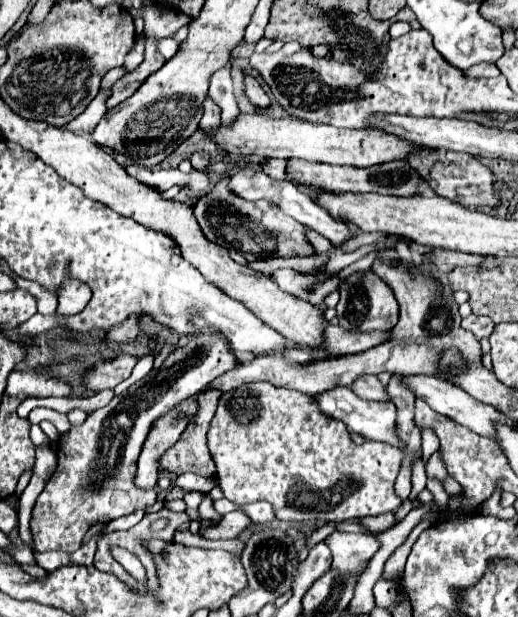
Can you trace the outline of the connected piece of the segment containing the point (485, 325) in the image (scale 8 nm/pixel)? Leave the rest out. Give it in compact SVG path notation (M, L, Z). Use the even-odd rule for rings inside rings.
M471 314L471 316L463 318L461 326L465 326L465 330L473 332L477 340L481 340L481 338L489 338L489 336L493 334L493 330L495 330L495 324L491 322L491 318L475 316L475 314Z

